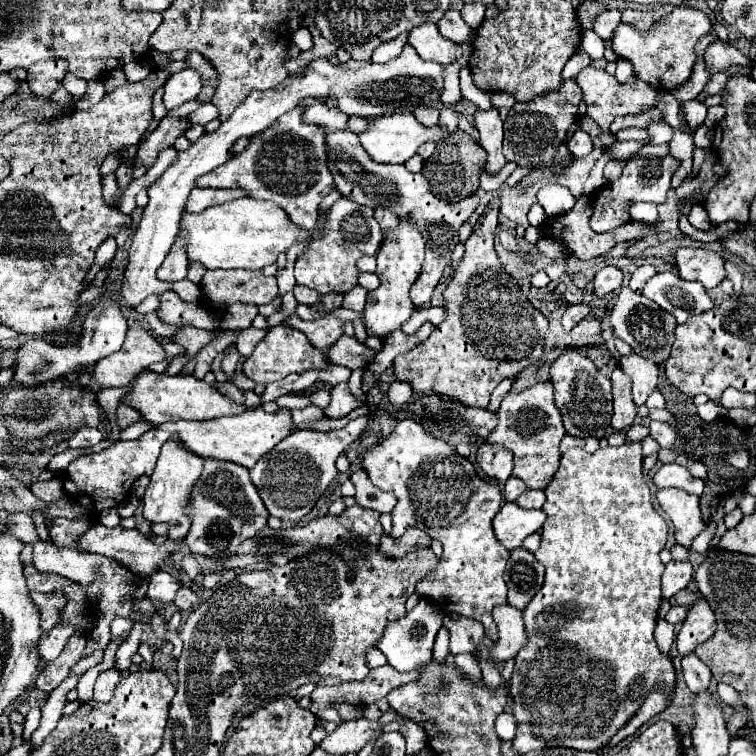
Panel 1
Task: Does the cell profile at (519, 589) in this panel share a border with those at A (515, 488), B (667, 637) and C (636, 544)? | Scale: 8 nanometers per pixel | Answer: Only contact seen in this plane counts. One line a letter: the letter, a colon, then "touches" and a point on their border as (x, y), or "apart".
A: apart
B: apart
C: touches (543, 579)

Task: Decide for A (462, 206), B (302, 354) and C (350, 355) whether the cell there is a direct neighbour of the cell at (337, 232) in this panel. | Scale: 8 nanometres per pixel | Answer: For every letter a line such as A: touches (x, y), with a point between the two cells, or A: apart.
A: touches (356, 202)
B: apart
C: apart

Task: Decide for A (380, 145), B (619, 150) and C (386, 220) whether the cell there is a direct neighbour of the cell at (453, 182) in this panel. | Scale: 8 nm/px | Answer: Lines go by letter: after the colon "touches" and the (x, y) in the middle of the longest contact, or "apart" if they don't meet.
A: touches (443, 139)
B: apart
C: apart

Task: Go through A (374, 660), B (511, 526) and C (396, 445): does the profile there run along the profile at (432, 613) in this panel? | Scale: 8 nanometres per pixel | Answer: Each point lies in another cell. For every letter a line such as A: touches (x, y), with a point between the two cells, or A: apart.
A: touches (382, 654)
B: apart
C: touches (433, 604)

